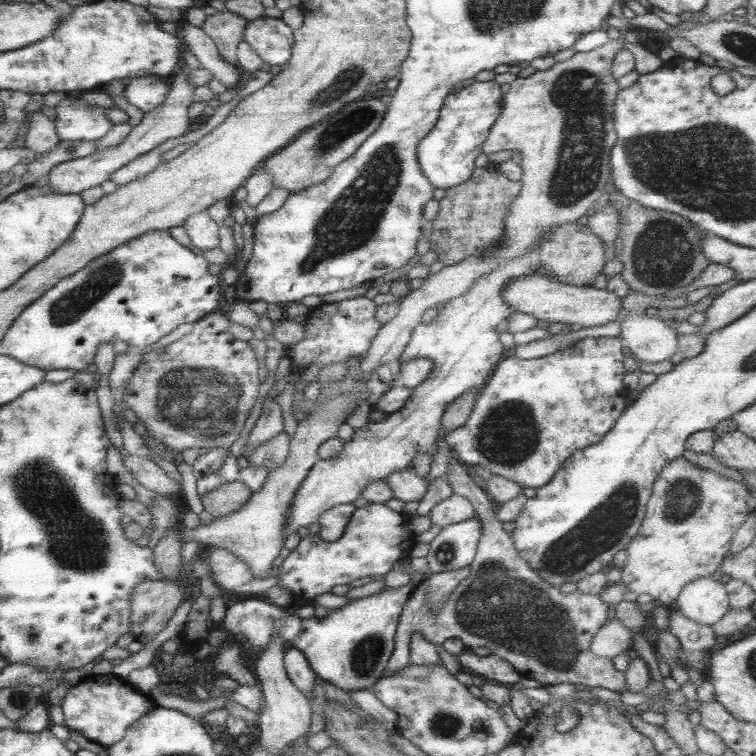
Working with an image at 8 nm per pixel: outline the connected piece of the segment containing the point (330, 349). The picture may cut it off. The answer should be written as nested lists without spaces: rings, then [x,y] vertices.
[[[354,297],[340,302],[321,303],[310,308],[306,316],[304,338],[298,344],[284,345],[284,358],[290,360],[292,375],[297,376],[305,369],[318,364],[322,369],[351,358],[365,356],[382,324],[376,320],[377,304],[370,298]]]

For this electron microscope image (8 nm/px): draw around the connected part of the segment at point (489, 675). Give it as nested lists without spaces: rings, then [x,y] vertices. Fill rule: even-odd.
[[[468,650],[459,652],[455,658],[460,662],[463,670],[483,676],[489,682],[511,687],[519,686],[519,681],[522,679],[517,669],[507,660],[502,660],[500,656],[490,654],[484,657]]]

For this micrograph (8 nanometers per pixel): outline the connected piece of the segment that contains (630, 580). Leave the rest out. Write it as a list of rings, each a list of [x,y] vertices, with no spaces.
[[[684,457],[671,460],[658,474],[651,497],[645,508],[637,535],[628,543],[627,561],[621,570],[621,580],[627,586],[628,595],[651,596],[657,604],[668,607],[690,582],[716,572],[720,562],[728,557],[731,540],[738,527],[751,514],[746,500],[751,495],[745,484],[734,482],[719,472],[700,468]]]

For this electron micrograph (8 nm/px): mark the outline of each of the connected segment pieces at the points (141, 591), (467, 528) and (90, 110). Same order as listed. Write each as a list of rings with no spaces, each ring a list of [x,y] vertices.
[[[145,580],[133,590],[131,594],[131,634],[135,640],[144,646],[157,634],[167,627],[176,608],[184,601],[184,591],[181,584],[166,583],[158,580]]]
[[[474,517],[456,524],[449,524],[432,539],[430,549],[426,554],[428,568],[431,574],[448,572],[449,570],[460,570],[466,568],[474,560],[478,541],[481,535],[481,522]]]
[[[68,96],[54,107],[57,112],[55,129],[60,140],[100,140],[112,128],[104,111],[107,108],[92,106],[82,97]]]

